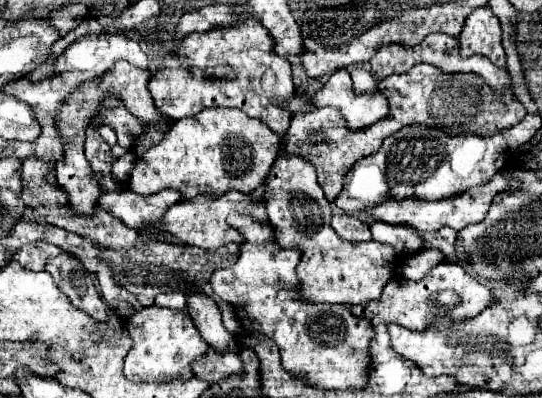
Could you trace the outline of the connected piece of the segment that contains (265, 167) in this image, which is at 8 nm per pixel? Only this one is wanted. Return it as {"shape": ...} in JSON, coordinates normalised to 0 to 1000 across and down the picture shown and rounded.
{"shape":[[[384,269],[384,274],[369,279],[365,289],[325,304],[321,319],[303,339],[303,349],[292,364],[284,364],[280,374],[273,374],[251,405],[236,470],[244,480],[255,480],[258,490],[280,490],[299,475],[325,475],[343,500],[358,500],[362,490],[373,490],[373,485],[410,490],[421,475],[461,485],[476,465],[487,460],[487,450],[498,435],[517,379],[520,379],[520,344],[513,334],[498,329],[498,319],[491,319],[480,299],[461,299],[454,284],[446,284],[432,269]]]}

